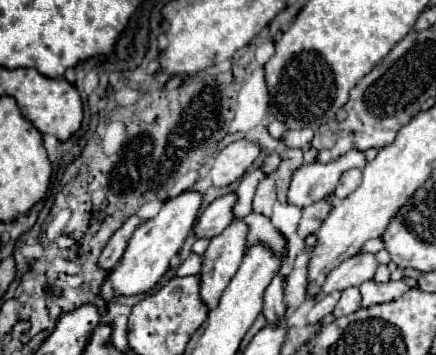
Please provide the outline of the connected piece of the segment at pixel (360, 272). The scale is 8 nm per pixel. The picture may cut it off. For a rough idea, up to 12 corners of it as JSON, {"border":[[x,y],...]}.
{"border":[[373,254],[343,260],[327,274],[315,302],[333,290],[361,286],[377,270]]}

